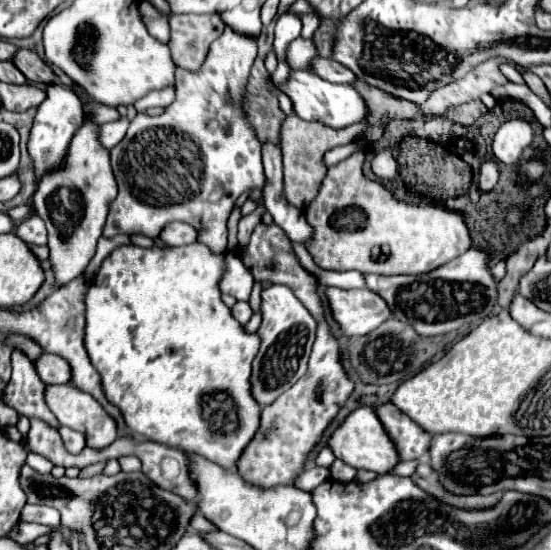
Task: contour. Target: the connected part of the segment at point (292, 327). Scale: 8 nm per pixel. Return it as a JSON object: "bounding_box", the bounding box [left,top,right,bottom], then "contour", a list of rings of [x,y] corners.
{"bounding_box":[250,286,316,406],"contour":[[[270,286],[262,290],[262,324],[258,328],[260,350],[252,362],[250,386],[252,396],[260,406],[268,406],[286,392],[298,378],[304,376],[308,356],[316,338],[316,320],[286,286]]]}

